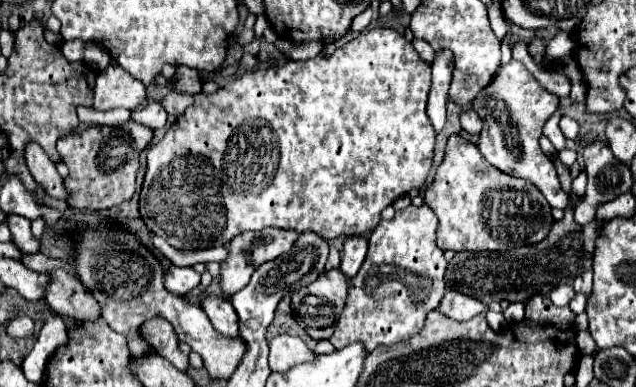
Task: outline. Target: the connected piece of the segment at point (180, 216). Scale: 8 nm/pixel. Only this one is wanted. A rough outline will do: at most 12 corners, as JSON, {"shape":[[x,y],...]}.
{"shape":[[394,29],[244,73],[150,147],[174,249],[364,235],[432,167]]}

